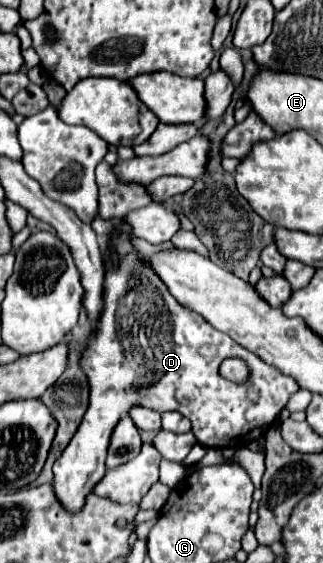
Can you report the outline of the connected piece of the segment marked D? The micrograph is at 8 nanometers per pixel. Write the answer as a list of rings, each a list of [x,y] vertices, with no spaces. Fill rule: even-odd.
[[[121,223],[121,229],[123,235],[111,241],[123,259],[119,267],[105,263],[105,309],[95,339],[91,339],[81,359],[91,387],[89,409],[53,467],[53,489],[67,513],[79,513],[95,483],[103,479],[111,431],[133,405],[185,415],[193,423],[193,435],[205,447],[241,449],[267,433],[289,397],[299,391],[295,379],[239,347],[229,335],[215,331],[199,313],[181,307],[151,267],[141,263],[135,247],[125,237],[131,235],[129,227]],[[227,357],[239,357],[251,367],[251,377],[245,385],[231,383],[219,375],[219,365]]]

